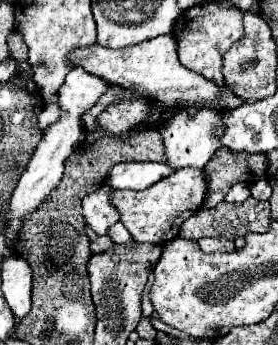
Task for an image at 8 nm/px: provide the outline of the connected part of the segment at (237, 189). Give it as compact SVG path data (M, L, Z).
M235 183L235 185L231 187L231 191L227 193L225 199L227 199L227 201L233 201L233 203L235 203L235 201L239 203L239 201L245 201L249 195L251 195L251 193L249 193L249 185L247 185L247 183Z

